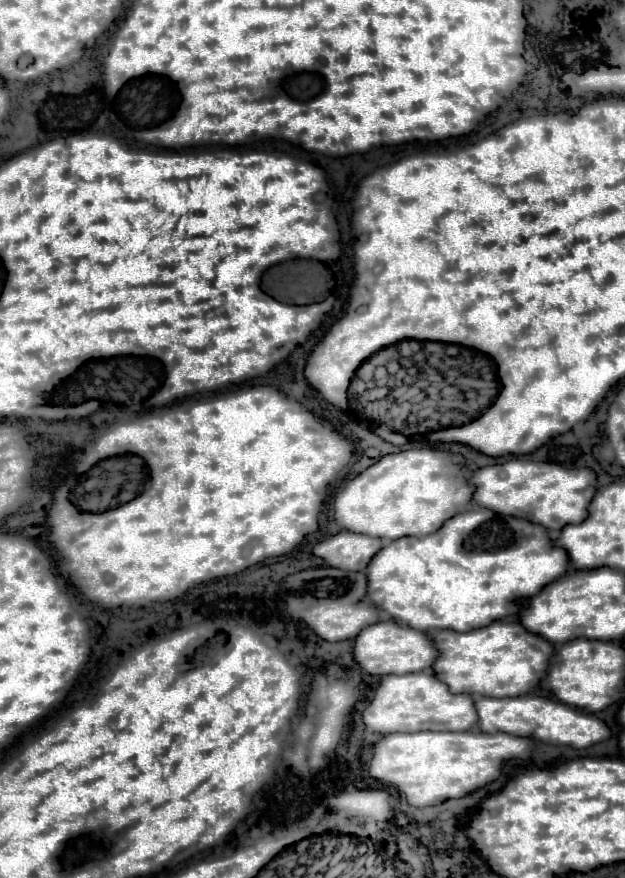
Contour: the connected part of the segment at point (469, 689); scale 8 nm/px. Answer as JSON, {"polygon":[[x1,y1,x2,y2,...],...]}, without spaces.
{"polygon":[[498,620,486,628,470,632,434,630,428,634,438,650,432,672,454,694,476,696,520,696,540,684,548,672,548,662,554,652,552,644,528,632,516,620]]}

